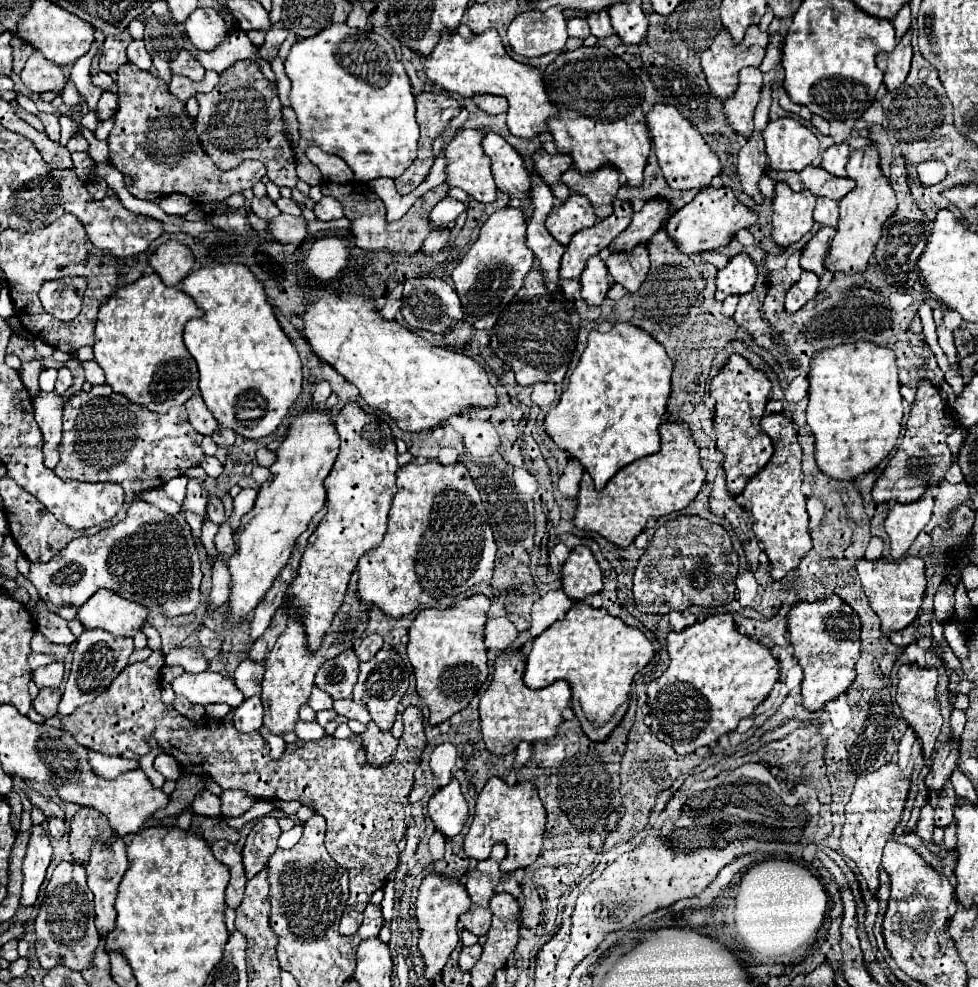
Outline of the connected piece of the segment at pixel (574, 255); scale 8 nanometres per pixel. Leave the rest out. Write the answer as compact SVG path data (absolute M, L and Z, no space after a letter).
M616 198L612 206L614 212L608 218L598 220L592 228L582 228L580 232L576 232L576 236L572 236L560 262L560 280L578 280L586 266L586 260L606 248L622 230L628 228L632 220L632 206L620 198Z

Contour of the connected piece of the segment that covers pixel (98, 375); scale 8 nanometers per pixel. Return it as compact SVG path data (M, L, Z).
M72 356L72 358L84 368L84 372L86 372L86 380L88 380L92 386L94 386L94 384L104 384L104 382L106 382L102 368L100 368L94 360L90 360L90 362L80 362L76 356Z

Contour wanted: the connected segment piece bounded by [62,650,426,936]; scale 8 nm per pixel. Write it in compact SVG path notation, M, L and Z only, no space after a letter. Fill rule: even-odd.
M156 650L152 656L144 662L136 662L124 668L120 676L90 704L84 704L76 708L76 712L62 716L62 728L70 732L78 744L92 748L96 752L102 752L106 756L120 756L124 752L134 752L138 756L148 754L150 746L146 744L146 736L152 736L158 740L162 750L178 760L178 764L192 774L200 776L212 776L222 788L240 788L248 792L252 798L268 800L300 800L302 804L314 808L318 814L326 818L328 830L326 830L326 848L328 854L336 864L348 870L350 874L350 898L348 906L344 910L344 916L340 920L340 932L344 936L354 936L356 930L362 924L362 912L370 902L370 896L374 890L382 888L386 882L386 876L396 868L398 864L398 842L404 836L406 830L406 806L408 806L408 794L414 784L414 770L420 764L420 756L424 750L424 742L416 744L414 736L402 736L398 742L398 752L394 760L384 768L372 768L372 766L358 766L356 764L356 736L350 736L346 740L338 740L334 736L324 736L316 742L298 742L298 744L286 744L286 752L280 760L270 760L270 746L268 742L258 734L242 734L232 726L232 716L228 718L210 718L204 716L202 720L188 720L182 714L178 714L174 708L168 708L160 700L160 668L164 666L164 652Z

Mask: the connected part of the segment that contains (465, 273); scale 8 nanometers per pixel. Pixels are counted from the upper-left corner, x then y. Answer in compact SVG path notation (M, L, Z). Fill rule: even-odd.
M506 206L496 210L480 228L478 240L452 270L454 288L464 308L464 320L476 330L490 330L500 312L522 288L526 274L534 266L532 250L526 246L526 220L520 208Z

